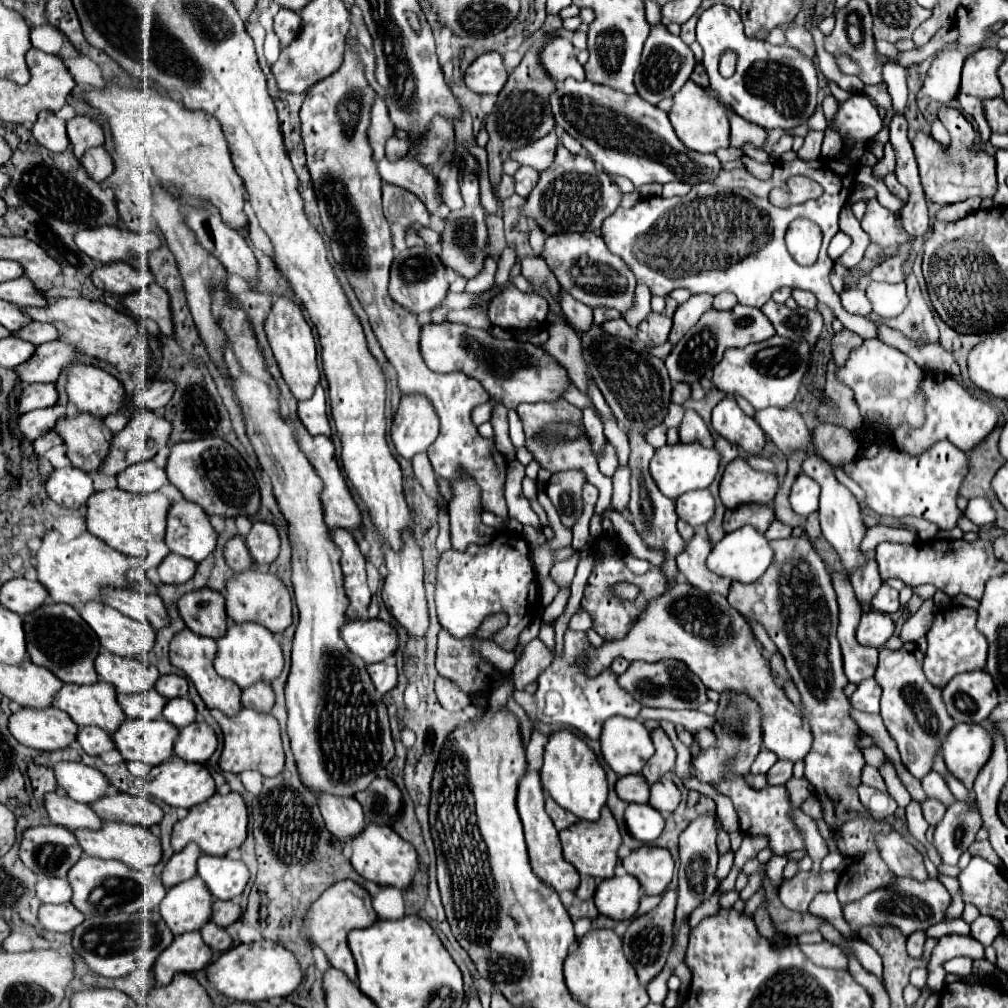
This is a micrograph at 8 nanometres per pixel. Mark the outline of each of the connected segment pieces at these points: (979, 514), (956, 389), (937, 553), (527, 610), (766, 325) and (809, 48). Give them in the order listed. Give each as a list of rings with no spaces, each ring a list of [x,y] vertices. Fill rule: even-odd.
[[[973,498],[973,500],[969,500],[969,504],[967,504],[967,508],[965,508],[965,516],[967,516],[973,524],[983,526],[983,524],[989,524],[989,522],[995,520],[995,510],[991,508],[989,500]]]
[[[931,374],[931,378],[923,380],[923,392],[927,394],[927,406],[925,406],[927,418],[925,418],[923,428],[909,430],[909,426],[901,426],[895,432],[897,448],[909,456],[919,456],[941,440],[949,440],[959,450],[969,452],[979,442],[983,442],[983,438],[987,438],[989,432],[997,424],[997,418],[999,418],[997,410],[989,402],[975,398],[967,388],[963,388],[955,380],[951,380],[949,376]]]
[[[937,538],[931,540],[931,544],[895,544],[895,542],[883,542],[875,548],[875,560],[879,564],[879,572],[883,580],[899,578],[909,586],[919,584],[933,584],[937,590],[945,592],[947,596],[955,598],[957,594],[965,594],[969,598],[981,600],[985,582],[993,576],[1001,576],[1007,572],[1007,562],[999,560],[993,554],[993,542],[989,540],[947,540]]]
[[[509,530],[499,532],[489,544],[471,544],[463,552],[447,550],[441,554],[435,590],[437,616],[441,626],[455,636],[475,634],[489,614],[505,612],[509,616],[509,622],[495,632],[493,640],[501,648],[513,650],[517,646],[521,630],[533,622],[533,608],[537,608],[537,590],[539,584],[529,560],[529,544],[521,534],[517,536]]]
[[[737,304],[735,308],[727,312],[719,312],[715,308],[707,310],[701,320],[673,346],[671,354],[665,360],[665,366],[669,370],[671,382],[697,382],[705,372],[713,370],[713,366],[721,360],[723,352],[729,348],[743,348],[753,342],[763,342],[775,336],[775,328],[767,320],[767,316],[759,308],[749,308],[743,304]]]
[[[789,26],[787,28],[787,44],[797,48],[807,58],[815,58],[815,42],[811,32],[805,26]]]

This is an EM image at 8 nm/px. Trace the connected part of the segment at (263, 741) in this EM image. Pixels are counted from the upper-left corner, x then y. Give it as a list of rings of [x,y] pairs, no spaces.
[[[243,708],[237,716],[229,718],[219,710],[211,710],[213,718],[219,722],[223,730],[223,752],[219,758],[219,766],[225,772],[239,774],[243,770],[259,770],[263,776],[273,778],[285,766],[285,754],[279,736],[279,722],[271,714],[259,714],[255,710]]]

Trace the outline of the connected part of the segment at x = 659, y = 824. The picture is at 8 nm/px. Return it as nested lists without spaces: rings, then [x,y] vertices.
[[[629,804],[625,810],[625,822],[631,836],[645,844],[653,844],[665,826],[663,816],[649,804]]]

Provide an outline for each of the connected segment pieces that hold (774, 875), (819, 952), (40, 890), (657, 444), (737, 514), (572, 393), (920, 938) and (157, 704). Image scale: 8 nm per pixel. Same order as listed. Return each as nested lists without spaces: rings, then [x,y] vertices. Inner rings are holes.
[[[773,856],[769,862],[767,862],[767,878],[771,880],[771,884],[775,886],[775,890],[781,886],[783,882],[783,868],[787,864],[787,858],[785,856]]]
[[[831,942],[823,944],[803,944],[803,952],[807,954],[809,960],[813,960],[817,966],[825,968],[847,968],[847,956],[843,954],[841,948],[833,946]]]
[[[41,878],[37,882],[37,896],[41,902],[63,904],[71,900],[73,890],[65,878]]]
[[[665,423],[660,424],[652,429],[643,431],[645,439],[655,448],[659,449],[667,443],[667,426]]]
[[[743,504],[735,510],[727,510],[723,518],[723,530],[733,532],[741,526],[751,524],[761,534],[769,528],[769,524],[775,520],[775,512],[769,506],[763,504]]]
[[[571,386],[571,388],[565,392],[565,400],[567,400],[567,402],[571,402],[573,406],[581,408],[581,410],[585,410],[585,408],[589,408],[589,406],[591,406],[591,408],[595,410],[595,414],[599,416],[599,420],[601,420],[601,414],[599,414],[599,410],[593,406],[593,402],[591,402],[591,400],[589,400],[585,394],[581,394],[581,392],[579,392],[575,386]]]
[[[917,930],[917,932],[913,932],[913,934],[907,936],[907,952],[909,952],[913,958],[921,958],[925,938],[927,938],[927,936],[925,936],[925,932],[921,932],[921,930]]]
[[[147,690],[143,694],[117,694],[117,702],[121,704],[127,718],[155,720],[161,716],[167,698],[163,698],[157,690]]]

